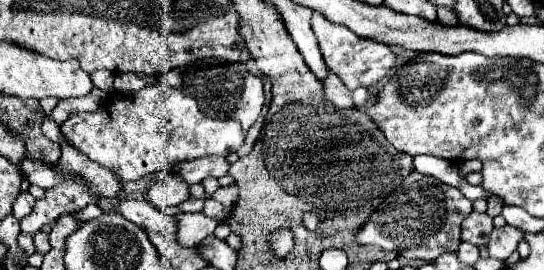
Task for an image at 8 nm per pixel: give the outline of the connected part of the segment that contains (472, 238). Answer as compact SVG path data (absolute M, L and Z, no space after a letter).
M473 211L461 223L461 241L473 243L473 245L479 245L479 247L487 245L487 237L489 237L491 229L493 229L491 217L487 213Z

